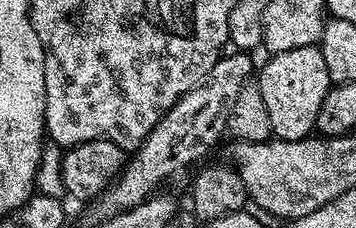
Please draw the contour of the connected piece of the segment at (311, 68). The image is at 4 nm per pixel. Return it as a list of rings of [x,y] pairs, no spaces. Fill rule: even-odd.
[[[315,45],[294,47],[294,51],[273,53],[267,60],[260,77],[258,73],[258,84],[270,115],[271,136],[282,141],[300,141],[313,136],[318,111],[322,111],[322,99],[326,99],[333,86],[322,51]]]

